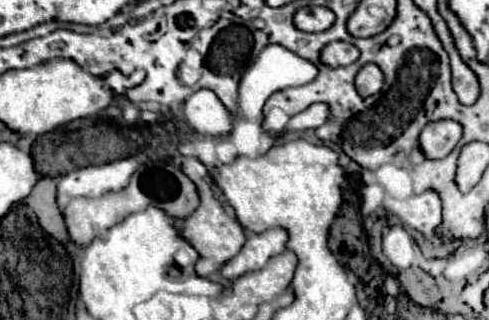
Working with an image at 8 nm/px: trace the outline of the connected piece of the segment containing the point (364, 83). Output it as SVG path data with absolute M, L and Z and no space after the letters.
M365 64L355 78L357 92L361 96L373 96L383 88L383 72L377 64Z

